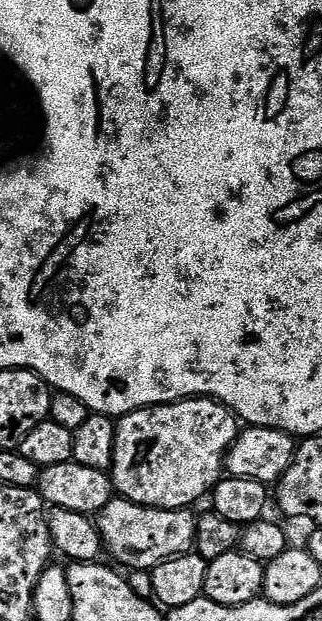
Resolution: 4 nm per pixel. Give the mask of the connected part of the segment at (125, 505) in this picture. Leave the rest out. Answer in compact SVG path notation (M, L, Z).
M112 497L109 505L105 505L95 519L95 528L101 533L106 554L116 559L116 564L124 563L131 571L148 571L175 555L186 555L195 546L196 512L191 509L182 511L166 511L160 507L146 507L122 497Z

